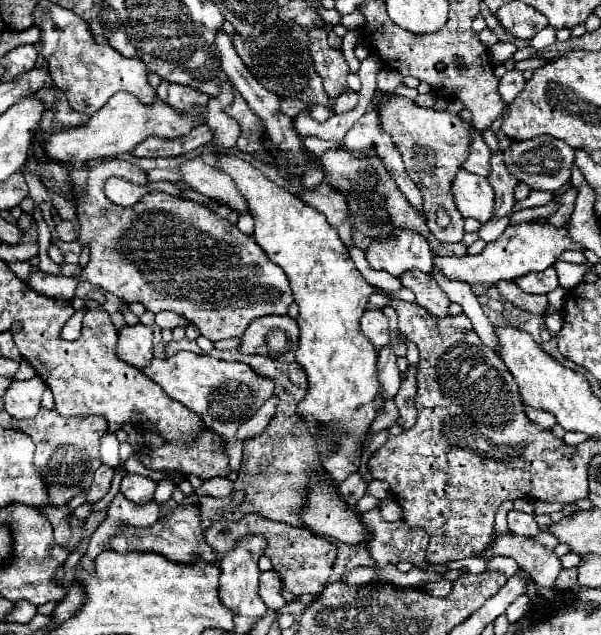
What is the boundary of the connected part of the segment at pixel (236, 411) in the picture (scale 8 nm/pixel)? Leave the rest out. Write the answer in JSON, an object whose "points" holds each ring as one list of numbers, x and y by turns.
{"points":[[180,351,168,359,152,359,142,373,158,383,170,399,180,401,190,411,198,413,204,425,224,437,228,443,242,443,236,437,238,427,248,421,272,395,274,383,266,377,256,375,248,365,238,361,222,361,208,355,194,355]]}

